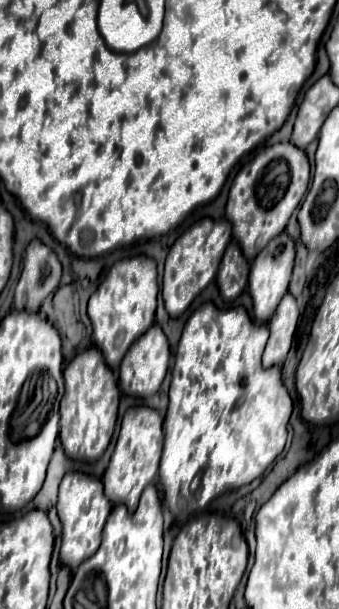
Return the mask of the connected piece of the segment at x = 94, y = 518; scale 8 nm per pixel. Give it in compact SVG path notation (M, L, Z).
M83 472L65 474L57 500L57 514L63 524L63 544L60 548L60 562L63 566L77 570L81 562L85 562L97 552L97 548L101 546L101 532L109 512L111 512L111 502L105 498L99 478L87 476Z

